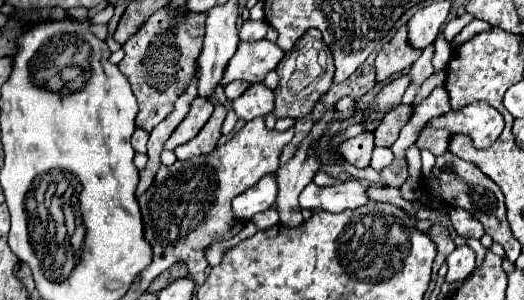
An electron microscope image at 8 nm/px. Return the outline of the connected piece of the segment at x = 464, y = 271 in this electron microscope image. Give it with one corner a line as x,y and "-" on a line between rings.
456,246
456,250
448,256
448,274
444,276
446,284
460,282
468,278
476,268
476,254
470,246

